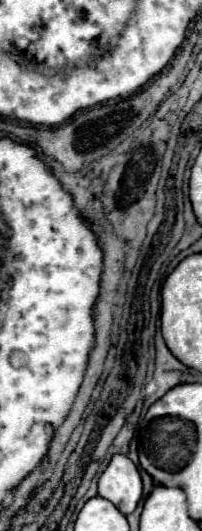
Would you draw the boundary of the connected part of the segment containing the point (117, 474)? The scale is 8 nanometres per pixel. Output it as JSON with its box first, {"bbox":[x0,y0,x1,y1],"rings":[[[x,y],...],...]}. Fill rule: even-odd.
{"bbox":[99,455,141,515],"rings":[[[115,455],[111,459],[99,477],[99,497],[111,501],[123,515],[135,511],[141,499],[141,475],[129,457]]]}

